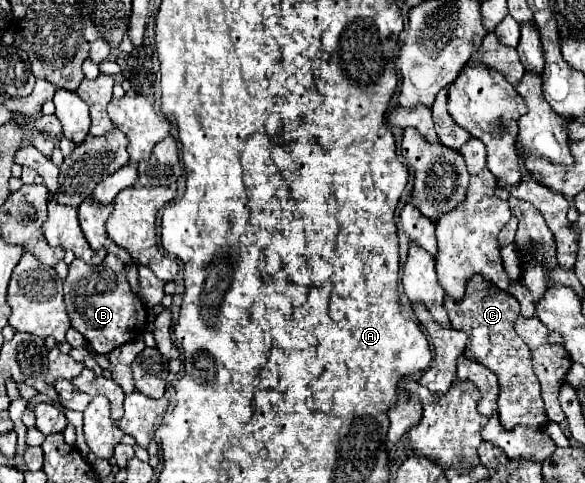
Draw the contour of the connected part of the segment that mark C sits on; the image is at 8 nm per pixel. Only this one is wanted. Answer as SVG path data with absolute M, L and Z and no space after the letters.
M473 277L467 283L463 301L453 301L451 297L445 297L445 309L449 313L451 325L469 333L465 357L489 367L499 379L497 405L503 429L511 431L517 425L545 425L549 419L543 409L541 387L533 371L533 357L529 353L529 347L513 329L513 323L519 317L519 301L511 293L493 285L491 281L485 281L483 277Z

